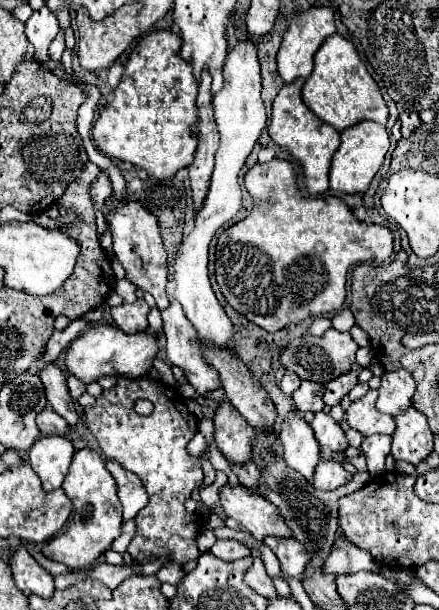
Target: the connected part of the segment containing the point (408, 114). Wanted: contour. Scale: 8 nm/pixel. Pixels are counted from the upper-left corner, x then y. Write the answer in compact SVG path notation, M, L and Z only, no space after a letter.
M402 110L400 116L398 116L398 120L400 120L400 126L402 126L400 130L402 130L404 138L410 136L420 126L420 116L416 112L412 112L412 110Z

